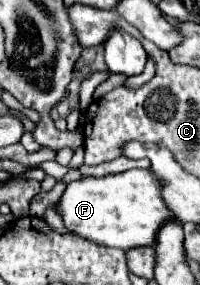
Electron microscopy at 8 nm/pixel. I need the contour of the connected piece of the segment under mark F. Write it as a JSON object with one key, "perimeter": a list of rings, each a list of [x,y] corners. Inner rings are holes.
{"perimeter":[[[132,169],[120,175],[106,175],[100,179],[84,177],[68,183],[58,211],[70,233],[96,241],[104,247],[132,249],[140,245],[154,245],[158,231],[164,223],[174,221],[176,215],[162,197],[162,183],[150,169]]]}

